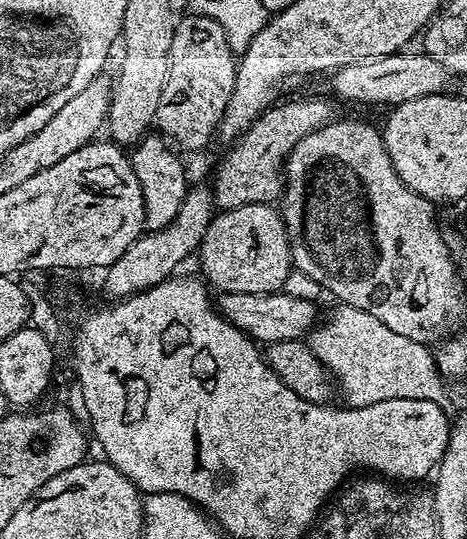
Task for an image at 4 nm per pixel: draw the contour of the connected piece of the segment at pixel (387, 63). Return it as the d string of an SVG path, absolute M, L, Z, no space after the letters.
M411 50L394 51L381 57L365 57L346 63L344 67L337 67L330 76L331 87L341 98L351 103L398 105L417 97L444 94L448 90L449 72L441 65L441 61L422 50Z

